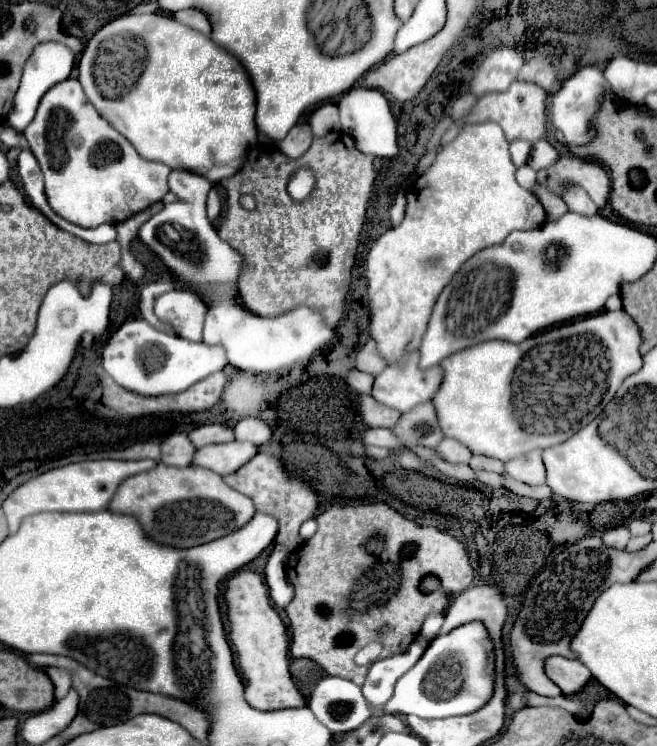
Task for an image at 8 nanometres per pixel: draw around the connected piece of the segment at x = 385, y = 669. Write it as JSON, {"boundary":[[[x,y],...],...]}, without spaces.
{"boundary":[[[418,636],[416,640],[410,642],[410,646],[404,652],[378,660],[374,662],[374,666],[370,666],[370,672],[362,686],[362,694],[372,706],[372,718],[384,716],[384,704],[390,700],[394,692],[396,680],[420,660],[424,650],[426,650],[426,644],[422,640],[422,646],[420,646],[420,636]]]}

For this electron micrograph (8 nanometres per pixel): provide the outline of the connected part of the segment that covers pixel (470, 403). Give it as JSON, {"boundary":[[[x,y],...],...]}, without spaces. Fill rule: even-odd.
{"boundary":[[[490,340],[482,344],[474,344],[470,348],[464,348],[440,362],[440,368],[444,370],[444,382],[440,384],[440,390],[432,398],[432,404],[436,406],[440,430],[444,430],[446,438],[456,438],[460,444],[468,446],[472,454],[484,454],[502,462],[508,462],[512,458],[518,458],[520,454],[526,454],[534,448],[550,448],[554,444],[560,444],[568,440],[576,430],[586,426],[590,420],[594,420],[598,414],[578,414],[578,420],[570,424],[568,432],[558,432],[552,436],[540,436],[540,434],[528,434],[522,430],[520,422],[514,416],[512,408],[512,374],[522,360],[524,350],[518,344],[502,342],[502,340]]]}

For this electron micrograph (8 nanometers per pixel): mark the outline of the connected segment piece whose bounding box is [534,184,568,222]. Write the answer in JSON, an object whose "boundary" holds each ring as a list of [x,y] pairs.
{"boundary":[[[536,184],[534,194],[536,194],[536,198],[540,198],[540,202],[542,202],[544,210],[546,210],[546,222],[564,216],[564,212],[568,210],[568,208],[564,206],[564,200],[562,200],[560,196],[552,194],[552,192],[550,192],[546,186],[542,186],[542,184]]]}

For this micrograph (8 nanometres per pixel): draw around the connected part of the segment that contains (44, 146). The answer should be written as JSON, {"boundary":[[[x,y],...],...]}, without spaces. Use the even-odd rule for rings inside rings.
{"boundary":[[[74,78],[58,82],[56,86],[52,86],[52,90],[48,90],[48,94],[44,94],[34,120],[24,130],[24,136],[44,174],[44,188],[50,208],[76,226],[96,228],[100,224],[124,222],[150,204],[160,202],[168,192],[166,180],[172,170],[162,162],[140,158],[134,146],[112,126],[108,126],[108,122],[96,112],[96,108],[84,96],[80,82]]]}

